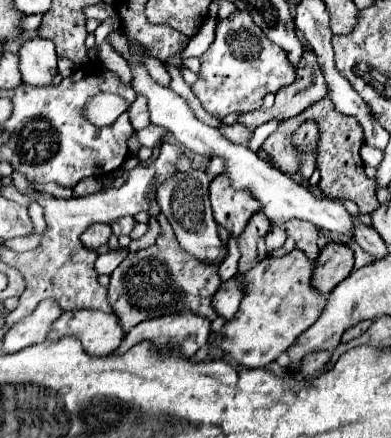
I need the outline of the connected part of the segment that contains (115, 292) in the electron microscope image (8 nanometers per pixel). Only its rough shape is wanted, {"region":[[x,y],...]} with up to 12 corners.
{"region":[[167,218],[111,274],[125,332],[185,308],[219,316],[219,262],[181,250]]}

